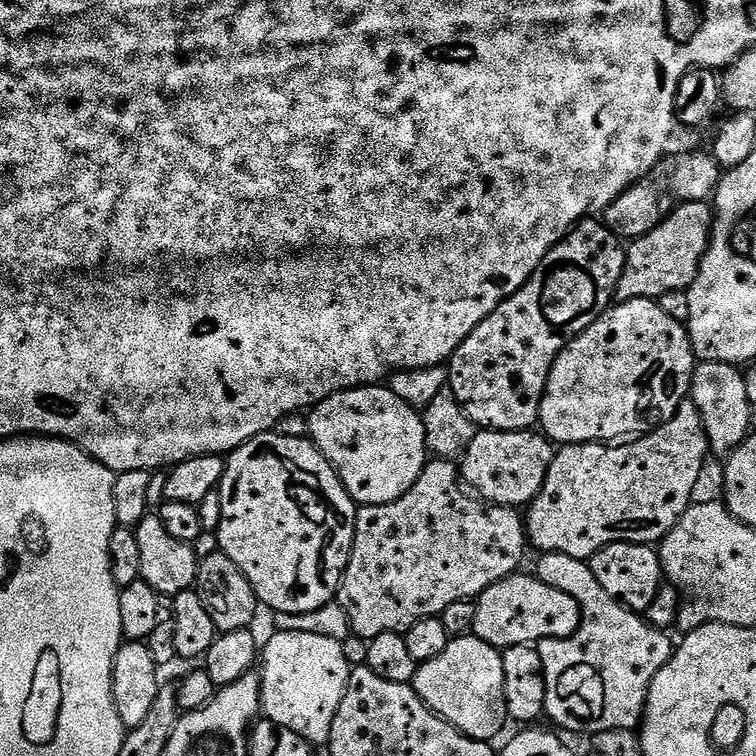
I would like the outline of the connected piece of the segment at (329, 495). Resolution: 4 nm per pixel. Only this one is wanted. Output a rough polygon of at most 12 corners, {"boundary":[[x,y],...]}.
{"boundary":[[308,438],[227,457],[219,551],[273,613],[333,603],[358,505]]}

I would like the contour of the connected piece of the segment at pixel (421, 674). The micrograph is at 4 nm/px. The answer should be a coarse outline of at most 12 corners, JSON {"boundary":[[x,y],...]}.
{"boundary":[[471,634],[417,667],[415,690],[475,740],[509,723],[501,649]]}

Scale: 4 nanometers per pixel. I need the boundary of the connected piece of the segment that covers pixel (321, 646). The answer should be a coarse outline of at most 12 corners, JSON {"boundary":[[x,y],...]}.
{"boundary":[[273,631],[263,719],[327,745],[353,670],[341,641]]}

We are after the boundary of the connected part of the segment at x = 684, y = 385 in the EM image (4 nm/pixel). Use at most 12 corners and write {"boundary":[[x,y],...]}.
{"boundary":[[613,303],[560,351],[560,446],[647,434],[692,386],[687,327]]}

